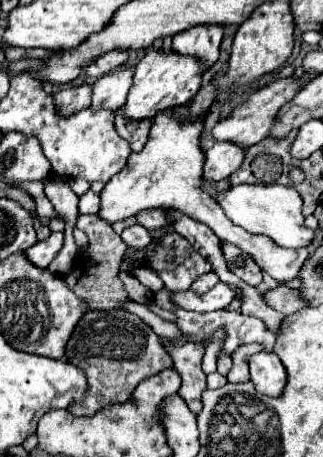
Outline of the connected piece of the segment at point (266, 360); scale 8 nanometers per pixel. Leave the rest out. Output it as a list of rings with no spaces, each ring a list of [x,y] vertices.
[[[258,352],[250,358],[250,374],[260,394],[278,398],[286,386],[286,370],[274,352]]]

